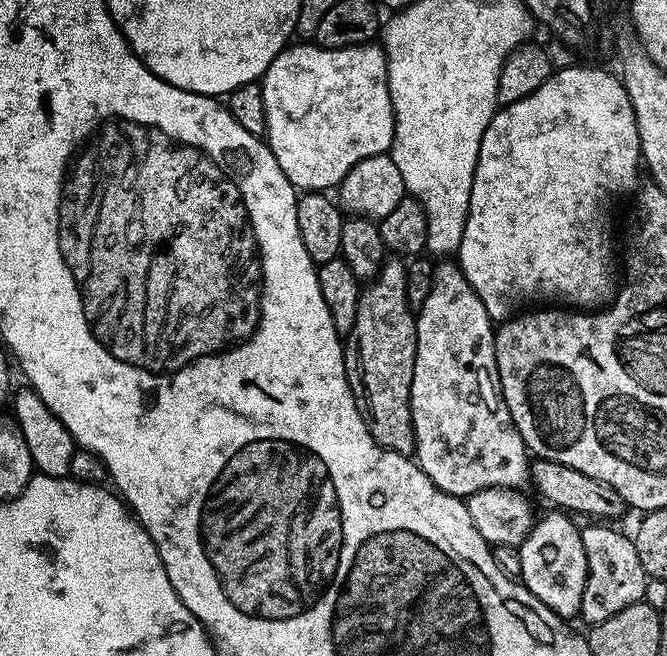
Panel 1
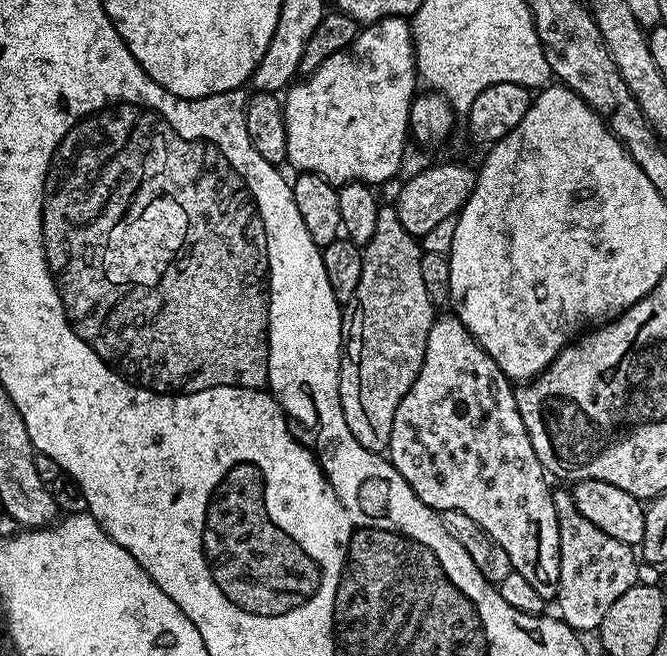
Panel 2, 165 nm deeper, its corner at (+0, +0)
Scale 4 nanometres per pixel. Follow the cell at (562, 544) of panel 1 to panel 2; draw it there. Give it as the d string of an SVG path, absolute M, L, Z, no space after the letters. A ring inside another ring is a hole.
M454 314L447 315L437 315L435 322L430 326L430 335L426 337L426 354L422 358L418 378L414 378L414 386L410 386L402 402L398 402L398 410L394 414L394 426L390 430L390 446L386 455L398 470L398 474L402 474L406 482L410 482L410 490L414 490L414 494L418 494L418 498L422 498L426 506L430 506L441 514L446 510L462 510L462 514L474 518L474 522L482 526L484 533L498 546L502 546L502 550L506 550L511 571L522 574L522 578L526 578L526 582L530 582L530 586L538 590L538 594L544 601L555 601L560 581L560 531L558 530L556 507L552 501L553 489L548 488L549 477L538 462L538 454L534 454L534 446L530 442L530 434L526 434L522 414L518 414L513 381L504 375L498 362L494 362L494 358L490 358L490 354L482 350L482 346L470 334L470 330L466 330L464 323Z

